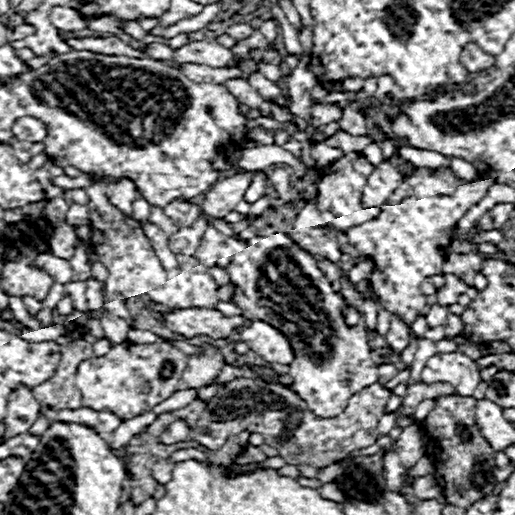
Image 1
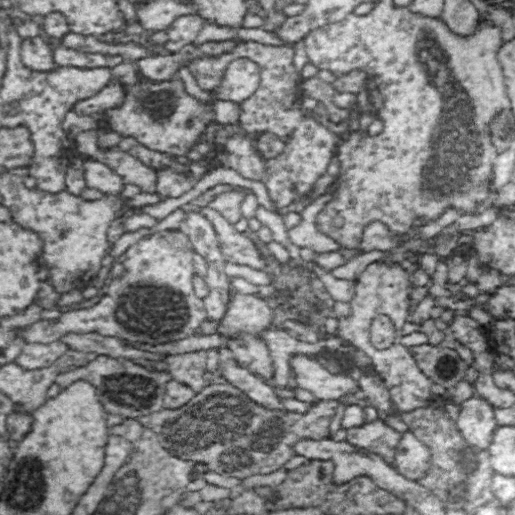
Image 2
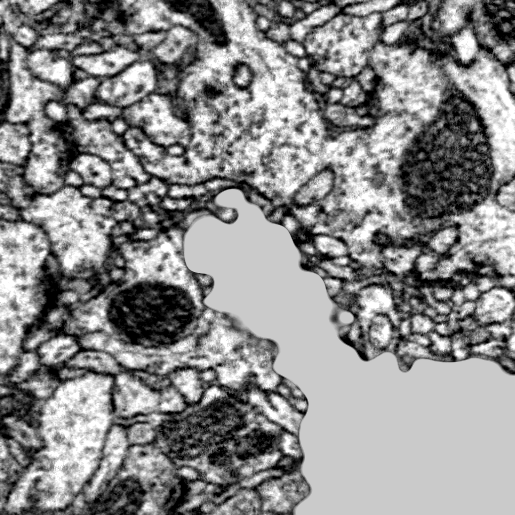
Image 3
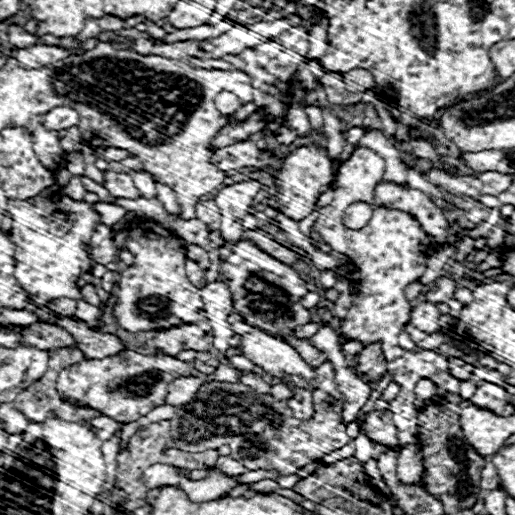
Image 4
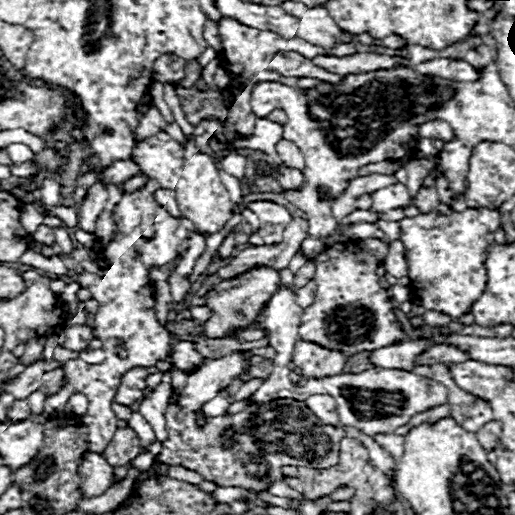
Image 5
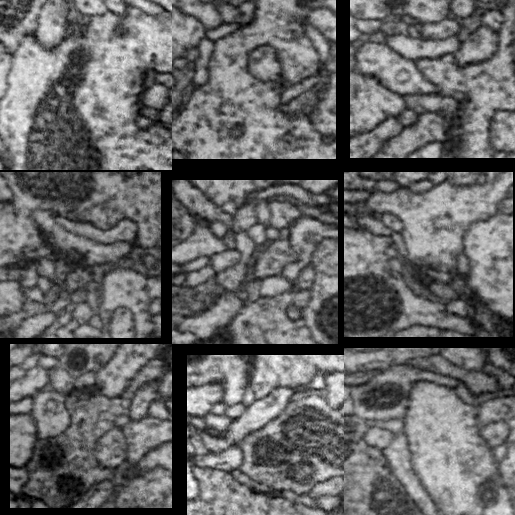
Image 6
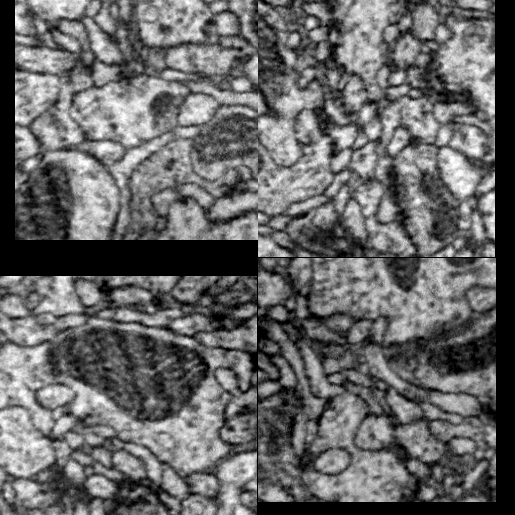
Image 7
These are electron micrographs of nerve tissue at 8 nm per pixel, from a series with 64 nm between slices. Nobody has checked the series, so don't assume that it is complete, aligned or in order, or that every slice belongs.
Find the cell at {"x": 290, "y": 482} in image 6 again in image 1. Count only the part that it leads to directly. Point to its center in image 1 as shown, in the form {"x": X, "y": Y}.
{"x": 279, "y": 413}

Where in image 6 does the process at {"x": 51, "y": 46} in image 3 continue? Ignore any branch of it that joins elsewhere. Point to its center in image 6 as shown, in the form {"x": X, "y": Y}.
{"x": 445, "y": 29}

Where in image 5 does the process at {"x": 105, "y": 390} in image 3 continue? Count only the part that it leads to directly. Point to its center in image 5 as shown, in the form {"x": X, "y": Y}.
{"x": 445, "y": 476}

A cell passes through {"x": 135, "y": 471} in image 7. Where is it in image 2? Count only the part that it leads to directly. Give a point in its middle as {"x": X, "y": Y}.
{"x": 97, "y": 175}

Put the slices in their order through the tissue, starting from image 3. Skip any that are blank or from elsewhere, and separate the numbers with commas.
3, 6, 2, 5, 4, 7, 1

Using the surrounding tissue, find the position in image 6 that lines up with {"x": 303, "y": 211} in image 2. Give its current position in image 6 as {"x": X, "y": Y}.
{"x": 205, "y": 218}

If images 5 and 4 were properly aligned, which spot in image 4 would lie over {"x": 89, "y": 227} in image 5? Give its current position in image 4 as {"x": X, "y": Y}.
{"x": 435, "y": 242}

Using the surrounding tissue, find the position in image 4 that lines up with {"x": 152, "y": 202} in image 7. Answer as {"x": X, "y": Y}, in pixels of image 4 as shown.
{"x": 138, "y": 477}

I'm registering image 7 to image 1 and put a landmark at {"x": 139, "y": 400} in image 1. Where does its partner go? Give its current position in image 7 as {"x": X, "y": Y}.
{"x": 135, "y": 133}

